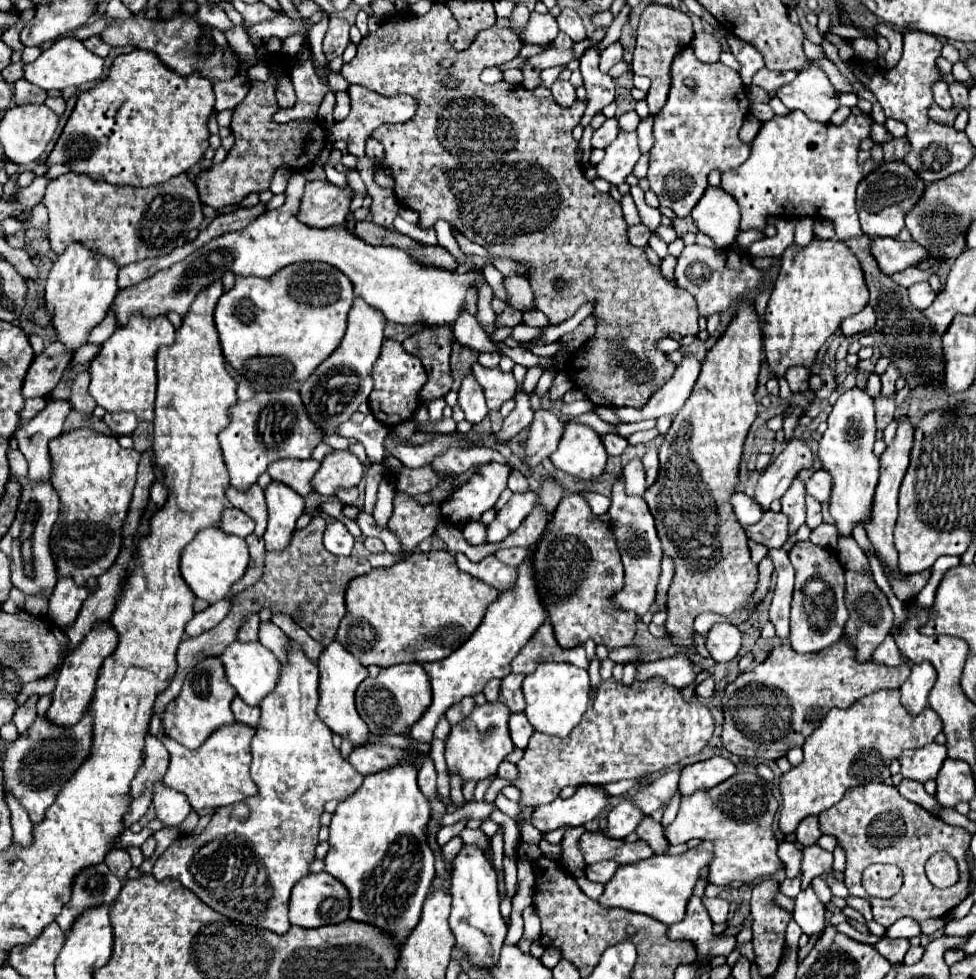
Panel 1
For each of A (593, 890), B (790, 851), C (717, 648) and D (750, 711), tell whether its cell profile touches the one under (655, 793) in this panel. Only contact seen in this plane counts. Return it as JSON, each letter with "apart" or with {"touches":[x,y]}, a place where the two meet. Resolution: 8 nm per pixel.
{"A":"apart","B":"apart","C":"apart","D":"apart"}

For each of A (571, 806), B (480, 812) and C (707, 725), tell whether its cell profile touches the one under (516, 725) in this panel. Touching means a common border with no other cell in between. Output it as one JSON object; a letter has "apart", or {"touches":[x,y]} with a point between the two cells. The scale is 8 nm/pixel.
{"A":"apart","B":"apart","C":{"touches":[529,740]}}

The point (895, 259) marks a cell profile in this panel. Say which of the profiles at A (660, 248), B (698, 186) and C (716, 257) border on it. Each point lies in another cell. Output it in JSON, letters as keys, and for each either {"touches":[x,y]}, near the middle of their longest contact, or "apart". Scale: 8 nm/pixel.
{"A":"apart","B":"apart","C":"apart"}

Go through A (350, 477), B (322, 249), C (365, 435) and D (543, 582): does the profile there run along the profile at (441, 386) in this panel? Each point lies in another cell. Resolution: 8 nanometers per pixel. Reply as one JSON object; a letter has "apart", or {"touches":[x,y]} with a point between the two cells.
{"A":"apart","B":{"touches":[435,325]},"C":"apart","D":"apart"}

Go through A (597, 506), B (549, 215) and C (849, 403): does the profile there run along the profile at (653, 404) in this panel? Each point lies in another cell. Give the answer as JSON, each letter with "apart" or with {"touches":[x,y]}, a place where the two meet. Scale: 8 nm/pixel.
{"A":"apart","B":{"touches":[649,396]},"C":"apart"}

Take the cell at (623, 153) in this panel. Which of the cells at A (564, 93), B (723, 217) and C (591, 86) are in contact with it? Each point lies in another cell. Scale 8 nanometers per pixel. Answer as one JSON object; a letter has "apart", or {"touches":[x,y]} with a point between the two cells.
{"A":"apart","B":"apart","C":"apart"}

